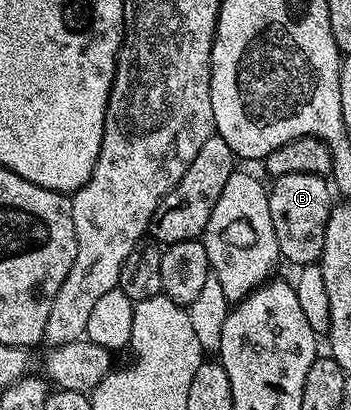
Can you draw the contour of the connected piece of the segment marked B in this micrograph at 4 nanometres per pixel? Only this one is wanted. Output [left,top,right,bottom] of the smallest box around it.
[268,173,334,267]

